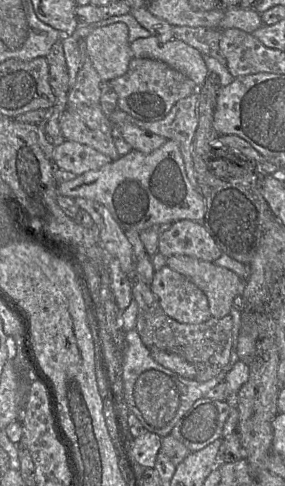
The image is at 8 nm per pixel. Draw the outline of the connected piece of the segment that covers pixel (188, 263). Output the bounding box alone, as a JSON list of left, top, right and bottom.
[167,255,245,318]

